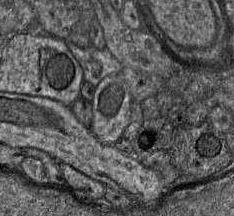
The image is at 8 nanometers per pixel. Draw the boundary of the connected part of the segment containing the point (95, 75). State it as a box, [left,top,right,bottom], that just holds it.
[65,41,124,88]

